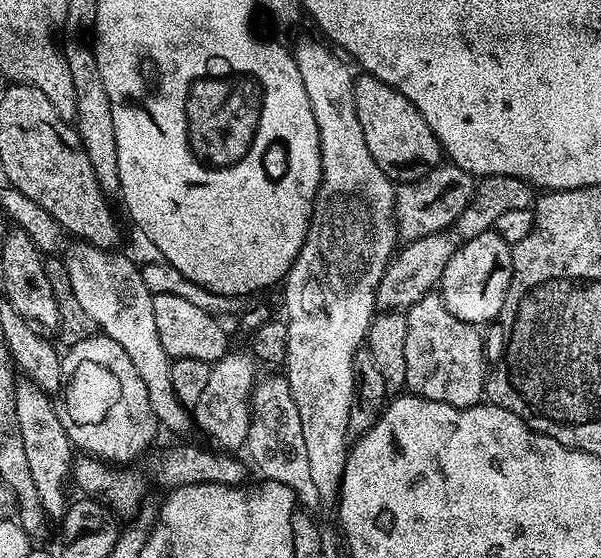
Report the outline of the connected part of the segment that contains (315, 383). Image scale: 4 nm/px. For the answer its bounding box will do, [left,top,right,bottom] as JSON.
[283,41,399,508]

